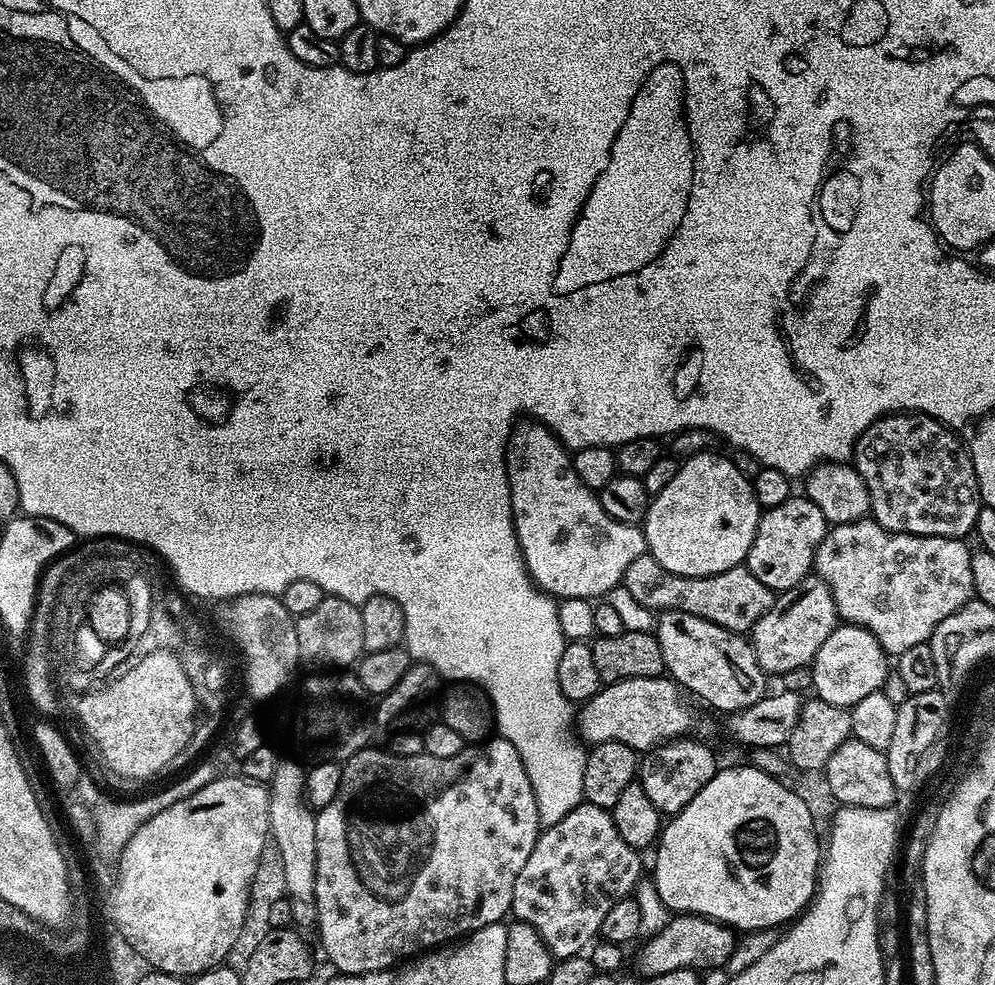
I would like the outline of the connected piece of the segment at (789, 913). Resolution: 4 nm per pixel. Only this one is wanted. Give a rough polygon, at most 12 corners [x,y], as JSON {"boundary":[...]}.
{"boundary":[[751,763],[663,825],[669,913],[740,934],[812,904],[811,806]]}

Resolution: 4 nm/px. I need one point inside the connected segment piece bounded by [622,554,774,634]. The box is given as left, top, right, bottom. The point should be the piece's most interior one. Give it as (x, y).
(735, 600)

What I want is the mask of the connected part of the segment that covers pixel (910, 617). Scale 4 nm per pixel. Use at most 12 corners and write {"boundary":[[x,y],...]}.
{"boundary":[[833,524],[814,572],[885,652],[973,599],[963,539]]}

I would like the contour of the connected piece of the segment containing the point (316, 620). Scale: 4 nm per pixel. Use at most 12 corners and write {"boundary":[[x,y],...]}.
{"boundary":[[325,595],[295,617],[301,661],[348,670],[364,656],[359,607]]}

